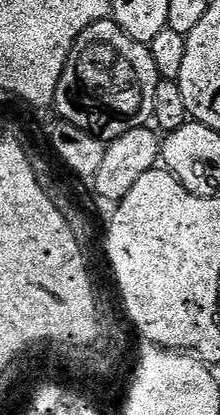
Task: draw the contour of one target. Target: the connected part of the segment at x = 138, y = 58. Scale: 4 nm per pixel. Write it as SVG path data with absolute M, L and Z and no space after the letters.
M107 17L88 25L88 29L84 29L84 33L76 37L72 53L66 58L64 73L56 85L52 107L53 110L58 110L59 120L109 141L128 133L128 129L145 127L153 120L152 100L156 98L159 78L156 61L152 61L149 46L128 37L128 33L124 33L124 29L120 29L120 25L115 23L113 18Z

